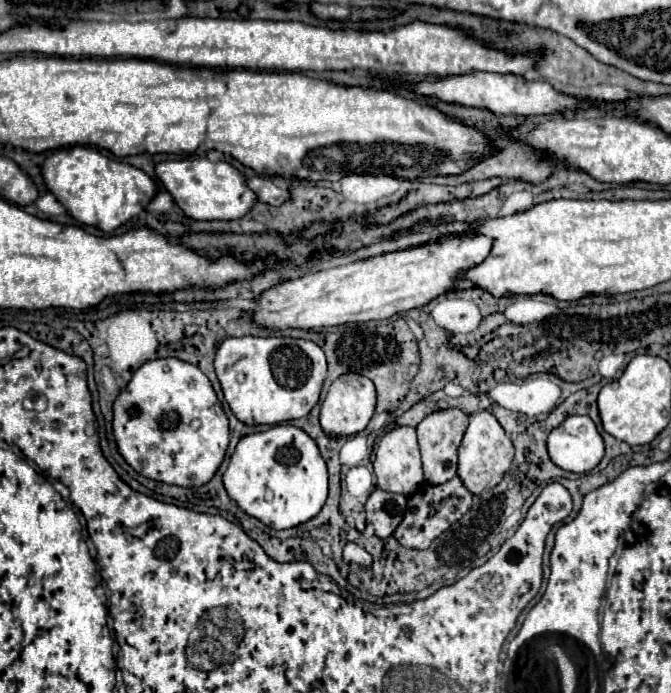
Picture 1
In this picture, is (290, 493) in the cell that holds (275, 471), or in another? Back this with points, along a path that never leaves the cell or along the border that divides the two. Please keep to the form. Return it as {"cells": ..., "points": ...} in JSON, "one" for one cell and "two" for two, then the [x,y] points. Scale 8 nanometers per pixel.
{"cells":"one","points":[[282,482]]}

